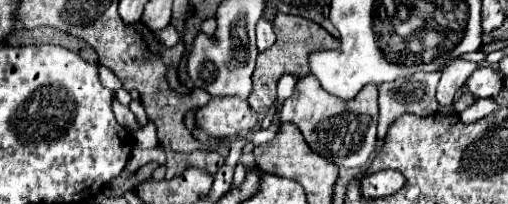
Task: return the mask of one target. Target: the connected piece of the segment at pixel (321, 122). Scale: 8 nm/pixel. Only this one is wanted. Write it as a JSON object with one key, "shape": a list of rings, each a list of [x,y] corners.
{"shape":[[[308,75],[298,79],[294,95],[286,99],[280,123],[294,123],[310,147],[332,161],[338,167],[364,167],[376,145],[376,121],[378,121],[378,91],[374,85],[366,85],[356,99],[340,101],[328,95],[320,83]]]}

